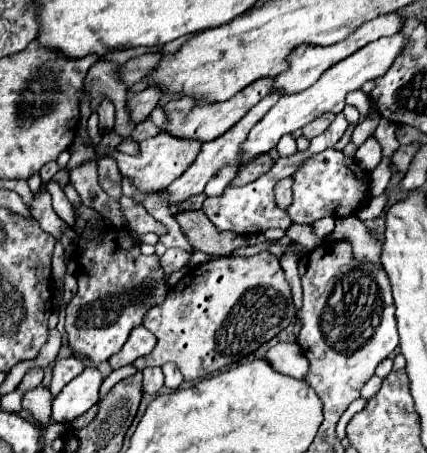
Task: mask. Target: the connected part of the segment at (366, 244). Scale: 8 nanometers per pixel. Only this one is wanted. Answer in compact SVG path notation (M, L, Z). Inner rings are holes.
M355 215L341 217L337 219L335 231L331 233L335 241L349 241L353 245L353 251L357 255L357 261L369 261L369 263L379 263L381 257L381 247L383 243L373 239L365 223L361 223Z

